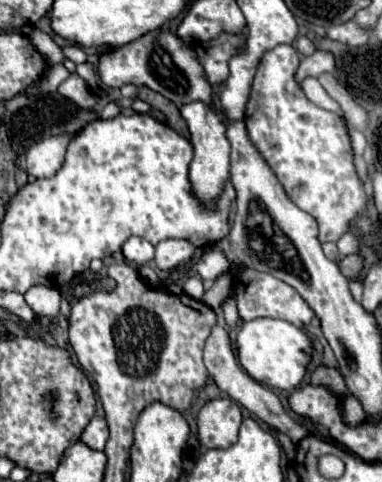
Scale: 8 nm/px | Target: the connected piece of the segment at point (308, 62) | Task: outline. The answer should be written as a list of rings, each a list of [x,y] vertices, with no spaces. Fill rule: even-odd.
[[[316,50],[312,56],[302,58],[300,66],[296,70],[296,82],[300,84],[304,78],[312,76],[318,78],[324,72],[332,72],[334,70],[334,56],[330,52],[320,52]]]

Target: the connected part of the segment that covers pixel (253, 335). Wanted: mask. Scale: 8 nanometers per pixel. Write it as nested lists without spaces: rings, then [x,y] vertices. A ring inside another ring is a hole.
[[[256,318],[250,322],[242,322],[236,338],[238,346],[238,360],[244,366],[244,370],[266,388],[278,388],[278,390],[294,390],[306,374],[306,368],[312,360],[312,340],[310,336],[292,326],[284,320],[274,318]]]

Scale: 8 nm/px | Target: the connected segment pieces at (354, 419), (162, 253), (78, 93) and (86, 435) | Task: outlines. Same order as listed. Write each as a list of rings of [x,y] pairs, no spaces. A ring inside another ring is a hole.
[[[344,398],[344,400],[342,400],[342,406],[340,406],[340,412],[342,412],[342,416],[344,416],[344,422],[346,422],[346,424],[352,424],[352,426],[362,424],[362,422],[366,420],[366,414],[364,414],[364,410],[362,410],[362,406],[360,406],[358,400]]]
[[[164,240],[156,246],[156,266],[160,270],[176,268],[194,256],[194,246],[188,240]]]
[[[70,74],[70,78],[64,80],[64,82],[58,86],[58,92],[60,92],[64,98],[76,102],[80,108],[92,108],[92,106],[94,106],[94,96],[90,94],[86,82],[84,82],[78,74]]]
[[[94,416],[90,424],[84,428],[80,442],[84,442],[92,450],[104,450],[106,440],[108,440],[108,424],[104,418]]]

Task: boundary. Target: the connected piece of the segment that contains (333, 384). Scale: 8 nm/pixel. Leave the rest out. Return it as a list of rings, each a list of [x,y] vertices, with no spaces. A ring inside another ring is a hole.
[[[328,366],[316,368],[316,372],[312,374],[312,384],[320,384],[320,386],[328,388],[336,396],[344,396],[348,392],[342,374],[338,370],[334,370],[334,368],[328,368]]]

